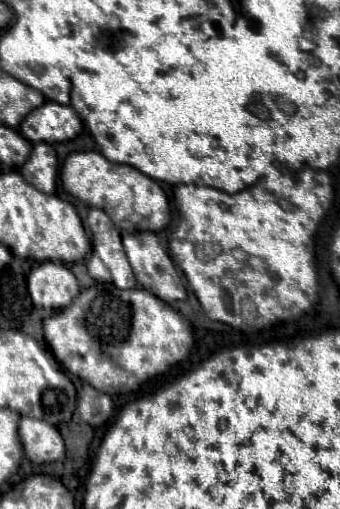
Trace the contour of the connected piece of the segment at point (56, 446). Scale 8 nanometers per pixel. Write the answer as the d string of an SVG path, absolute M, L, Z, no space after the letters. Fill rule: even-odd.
M20 417L18 435L24 447L24 455L34 463L60 461L64 457L64 441L58 429L46 421L34 417Z

